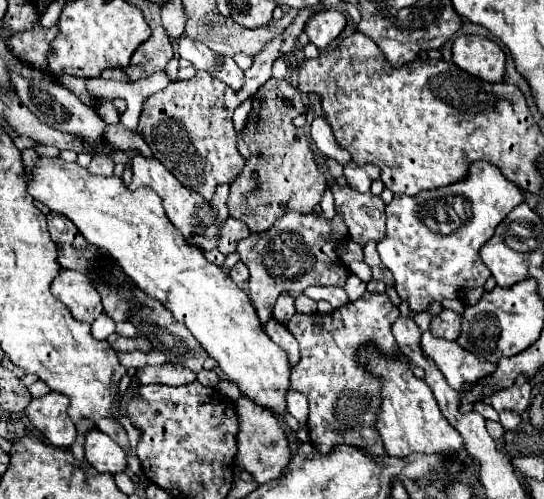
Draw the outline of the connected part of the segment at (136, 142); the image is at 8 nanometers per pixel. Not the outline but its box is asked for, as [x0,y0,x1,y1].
[104,123,152,157]

